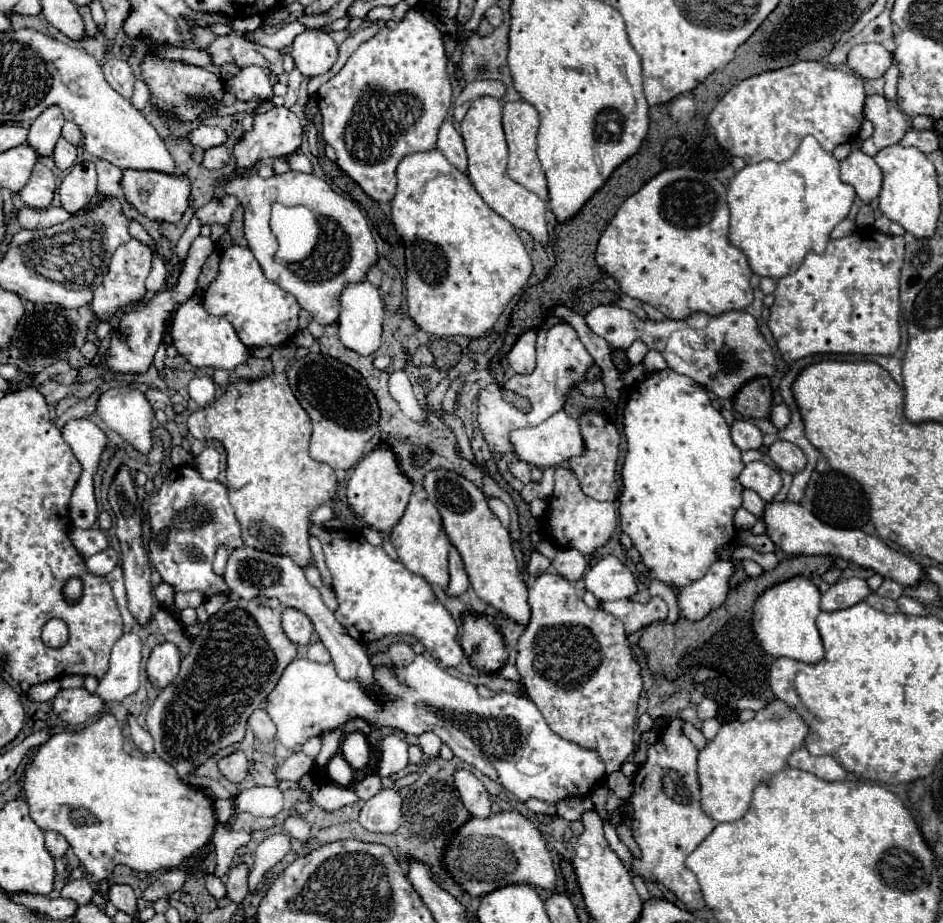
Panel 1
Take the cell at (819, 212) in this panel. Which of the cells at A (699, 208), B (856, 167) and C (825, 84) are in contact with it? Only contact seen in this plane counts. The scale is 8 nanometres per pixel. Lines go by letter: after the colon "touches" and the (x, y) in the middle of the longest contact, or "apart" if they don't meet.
A: touches (728, 231)
B: touches (846, 183)
C: touches (794, 151)

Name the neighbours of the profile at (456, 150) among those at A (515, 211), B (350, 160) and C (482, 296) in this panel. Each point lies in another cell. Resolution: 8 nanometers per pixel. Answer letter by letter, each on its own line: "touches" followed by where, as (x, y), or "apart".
A: touches (466, 156)
B: touches (438, 129)
C: touches (450, 161)

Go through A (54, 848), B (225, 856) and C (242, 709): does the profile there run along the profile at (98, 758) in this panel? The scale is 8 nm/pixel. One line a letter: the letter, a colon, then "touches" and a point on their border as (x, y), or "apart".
A: touches (60, 834)
B: touches (212, 834)
C: touches (174, 770)

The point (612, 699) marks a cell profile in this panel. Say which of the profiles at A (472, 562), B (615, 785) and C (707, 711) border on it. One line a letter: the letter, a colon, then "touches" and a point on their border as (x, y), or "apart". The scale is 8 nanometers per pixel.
A: touches (528, 605)
B: touches (612, 771)
C: apart

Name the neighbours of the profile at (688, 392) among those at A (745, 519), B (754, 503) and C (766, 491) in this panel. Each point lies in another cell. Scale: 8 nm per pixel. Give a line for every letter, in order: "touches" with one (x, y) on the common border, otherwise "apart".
A: touches (733, 519)
B: touches (741, 498)
C: touches (738, 477)

